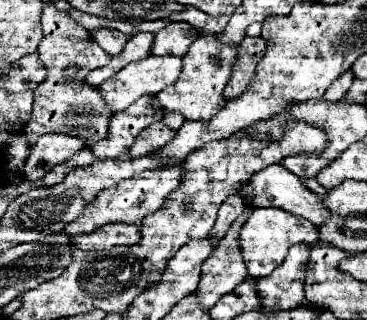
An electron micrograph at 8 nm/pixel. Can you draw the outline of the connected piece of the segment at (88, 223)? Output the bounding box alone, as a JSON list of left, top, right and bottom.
[66,165,184,237]

